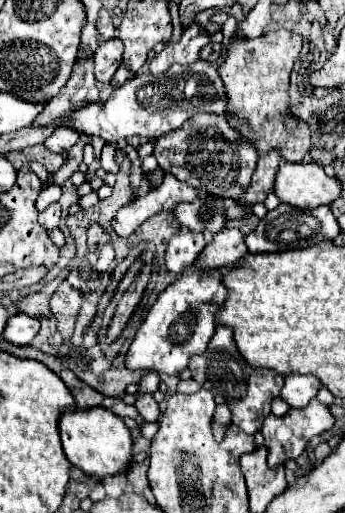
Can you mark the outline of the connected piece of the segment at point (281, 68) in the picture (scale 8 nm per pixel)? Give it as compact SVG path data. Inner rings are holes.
M288 29L268 31L256 39L238 39L228 47L220 63L220 77L228 95L228 123L242 135L254 141L258 155L278 149L284 161L304 161L310 151L310 125L290 113L288 85L294 59L300 51L302 37Z

